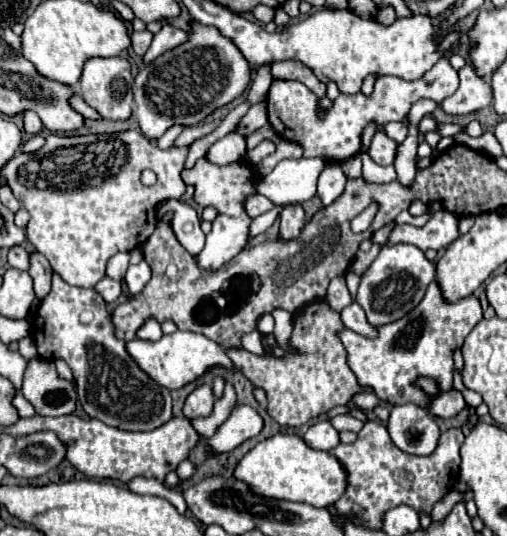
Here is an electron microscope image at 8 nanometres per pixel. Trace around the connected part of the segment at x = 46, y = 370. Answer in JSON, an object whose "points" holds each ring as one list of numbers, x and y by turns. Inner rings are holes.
{"points":[[33,358,27,364,21,394,25,400,29,400,33,404,33,408,39,416,67,416,67,414,73,414,77,408,77,390,73,386,73,382,63,380,55,370,53,360,47,360,47,358]]}

